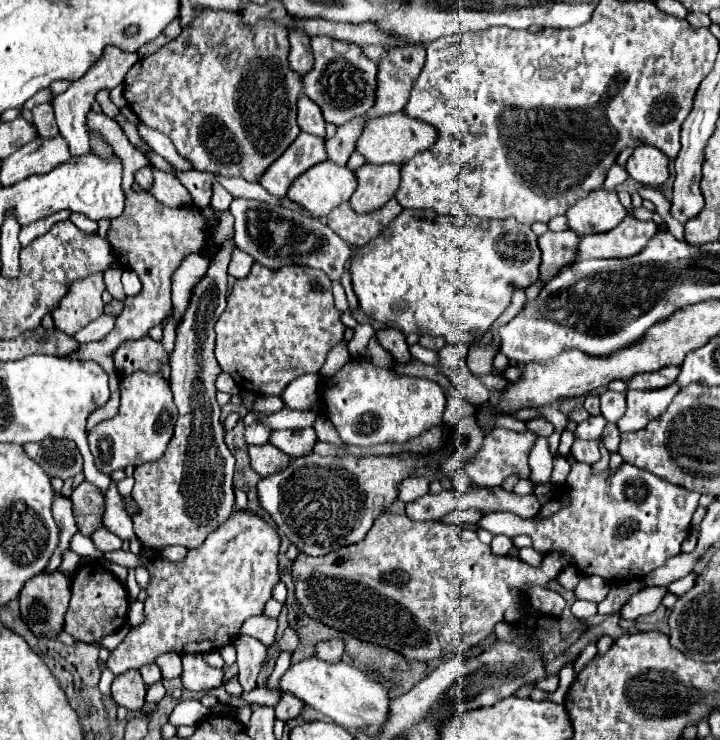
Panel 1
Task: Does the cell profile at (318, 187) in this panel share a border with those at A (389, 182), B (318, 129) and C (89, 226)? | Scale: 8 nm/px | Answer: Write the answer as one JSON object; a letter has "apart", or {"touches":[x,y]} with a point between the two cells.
{"A":{"touches":[356,185]},"B":"apart","C":"apart"}

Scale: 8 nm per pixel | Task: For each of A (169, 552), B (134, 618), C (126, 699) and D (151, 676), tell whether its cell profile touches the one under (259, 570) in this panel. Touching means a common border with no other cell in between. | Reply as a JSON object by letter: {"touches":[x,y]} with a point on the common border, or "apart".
{"A":{"touches":[171,560]},"B":{"touches":[144,616]},"C":{"touches":[127,670]},"D":{"touches":[147,663]}}

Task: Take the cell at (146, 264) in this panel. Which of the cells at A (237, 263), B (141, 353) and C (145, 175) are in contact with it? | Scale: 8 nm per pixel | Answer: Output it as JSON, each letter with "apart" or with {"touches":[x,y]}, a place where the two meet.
{"A":"apart","B":{"touches":[120,345]},"C":{"touches":[139,169]}}

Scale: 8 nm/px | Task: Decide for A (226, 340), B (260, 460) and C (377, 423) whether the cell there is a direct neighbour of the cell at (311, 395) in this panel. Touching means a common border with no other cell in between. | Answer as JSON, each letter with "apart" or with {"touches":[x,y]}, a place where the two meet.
{"A":{"touches":[296,379]},"B":"apart","C":{"touches":[322,390]}}

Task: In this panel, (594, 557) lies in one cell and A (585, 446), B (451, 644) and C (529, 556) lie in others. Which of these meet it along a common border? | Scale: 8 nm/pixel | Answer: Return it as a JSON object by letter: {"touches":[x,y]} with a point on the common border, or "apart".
{"A":{"touches":[583,462]},"B":{"touches":[562,551]},"C":{"touches":[537,550]}}

